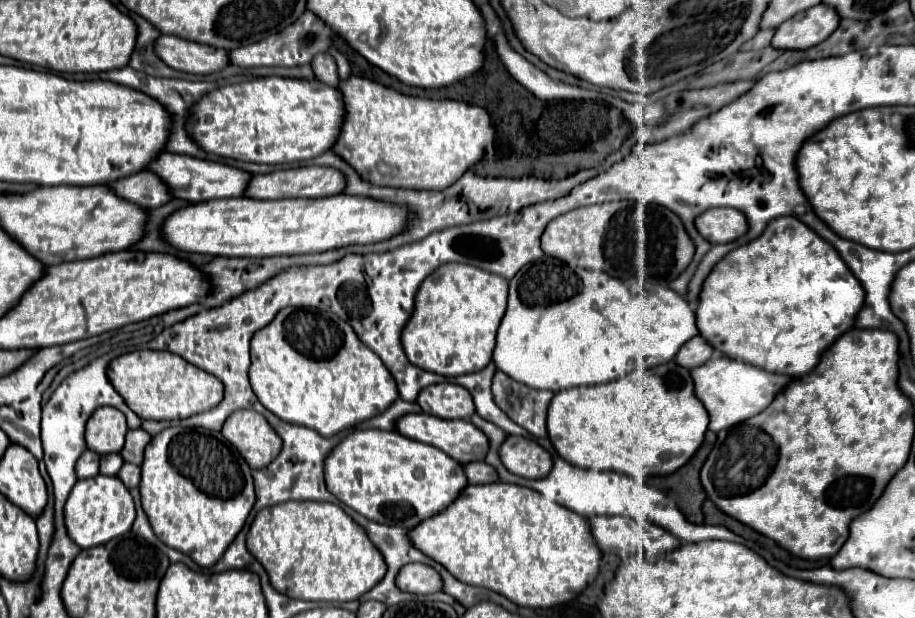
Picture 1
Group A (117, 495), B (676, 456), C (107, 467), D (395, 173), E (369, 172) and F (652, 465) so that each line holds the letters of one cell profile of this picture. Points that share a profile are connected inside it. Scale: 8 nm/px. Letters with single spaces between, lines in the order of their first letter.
A
B F
C
D E

